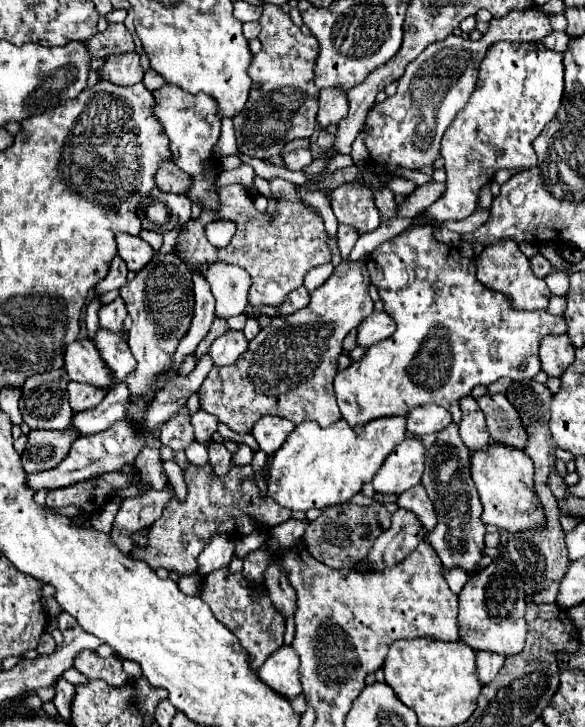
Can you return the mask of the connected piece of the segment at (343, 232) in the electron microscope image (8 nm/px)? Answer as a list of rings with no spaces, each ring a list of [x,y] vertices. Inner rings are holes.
[[[346,224],[338,226],[338,248],[340,248],[340,254],[344,260],[348,258],[348,252],[354,248],[358,238],[360,238],[360,232],[356,228],[346,226]]]

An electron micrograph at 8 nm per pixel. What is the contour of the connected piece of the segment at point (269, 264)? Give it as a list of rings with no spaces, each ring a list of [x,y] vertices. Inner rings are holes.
[[[230,184],[218,190],[218,198],[222,208],[220,210],[204,210],[198,218],[190,218],[178,234],[176,240],[176,256],[192,266],[194,274],[202,274],[198,268],[202,264],[210,264],[210,252],[218,252],[218,260],[236,264],[244,268],[250,278],[250,294],[248,304],[252,308],[262,306],[280,306],[284,298],[302,286],[304,276],[314,266],[326,264],[332,258],[330,246],[328,246],[328,232],[324,228],[322,216],[304,202],[284,202],[278,200],[276,214],[270,216],[268,212],[258,212],[254,206],[254,198],[250,198],[248,190],[242,184]],[[210,220],[234,220],[236,222],[236,234],[232,236],[230,244],[226,248],[216,248],[206,240],[204,226]]]

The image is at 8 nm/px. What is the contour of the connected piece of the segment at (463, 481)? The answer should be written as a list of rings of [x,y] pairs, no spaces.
[[[452,422],[444,430],[440,430],[436,434],[436,444],[428,446],[424,456],[426,460],[424,460],[422,484],[430,500],[434,502],[434,508],[438,514],[438,524],[428,536],[428,540],[444,566],[448,568],[462,566],[464,570],[468,570],[468,574],[472,574],[476,568],[476,562],[480,560],[480,552],[484,548],[486,530],[484,530],[484,522],[480,520],[482,516],[480,496],[470,472],[472,454],[458,436],[458,424]]]

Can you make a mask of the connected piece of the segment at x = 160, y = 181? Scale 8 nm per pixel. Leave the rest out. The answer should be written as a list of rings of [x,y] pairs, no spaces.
[[[174,162],[162,164],[160,172],[156,172],[156,184],[164,192],[174,192],[174,194],[186,194],[188,188],[192,186],[192,176],[176,168]]]

